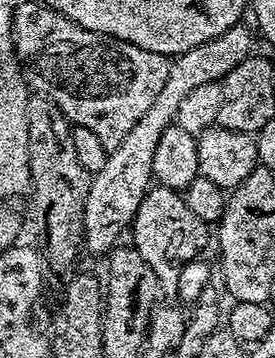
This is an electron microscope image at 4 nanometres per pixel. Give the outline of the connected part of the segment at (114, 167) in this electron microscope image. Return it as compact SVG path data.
M229 29L216 39L207 39L193 51L185 51L175 60L176 68L169 75L163 76L164 84L152 97L150 109L138 117L134 129L122 137L122 145L109 151L106 165L96 175L91 176L84 210L84 231L82 247L92 255L107 256L112 248L121 242L120 234L131 228L136 220L138 209L144 200L144 194L153 182L152 166L154 165L154 149L158 149L158 141L162 141L162 133L173 126L178 105L185 100L192 89L207 82L220 83L230 69L245 54L244 35L237 29Z

